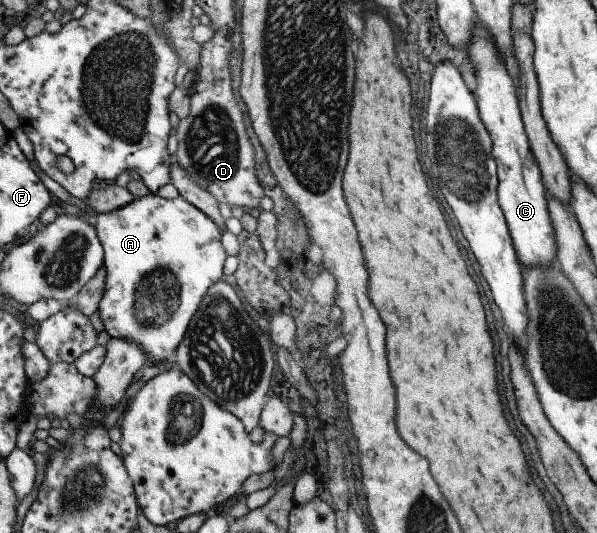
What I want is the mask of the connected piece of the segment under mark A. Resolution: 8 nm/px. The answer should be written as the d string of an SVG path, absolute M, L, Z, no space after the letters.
M157 194L134 199L115 211L96 214L93 221L99 244L104 253L105 283L97 313L103 330L110 338L119 337L135 343L151 363L171 361L171 353L187 330L189 319L199 307L207 289L220 280L226 258L220 243L219 227L180 196L165 200Z

